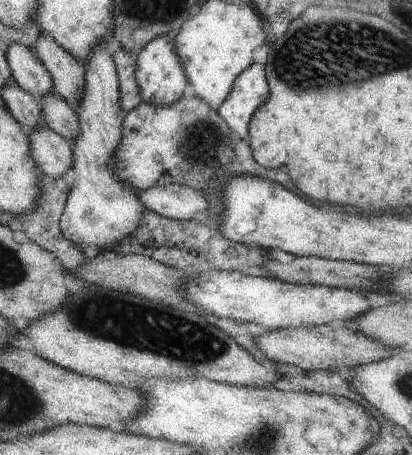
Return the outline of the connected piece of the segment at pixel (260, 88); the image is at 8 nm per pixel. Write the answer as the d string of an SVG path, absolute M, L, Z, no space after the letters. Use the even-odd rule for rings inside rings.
M253 63L238 74L216 114L235 137L247 137L252 112L268 98L268 84L262 64Z

